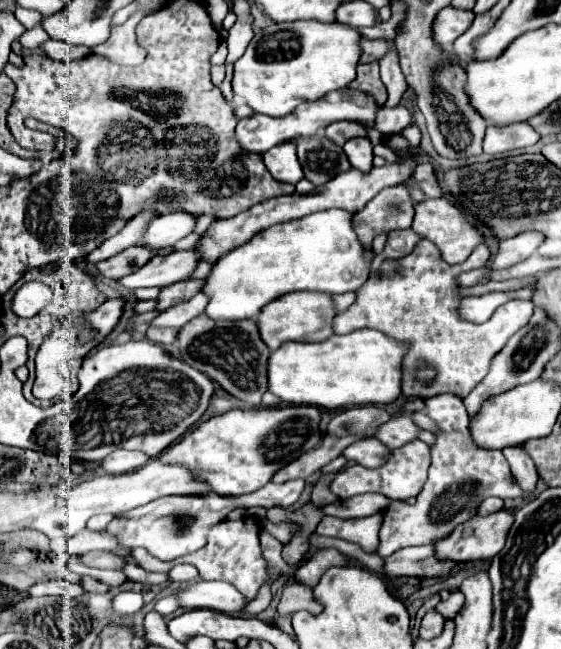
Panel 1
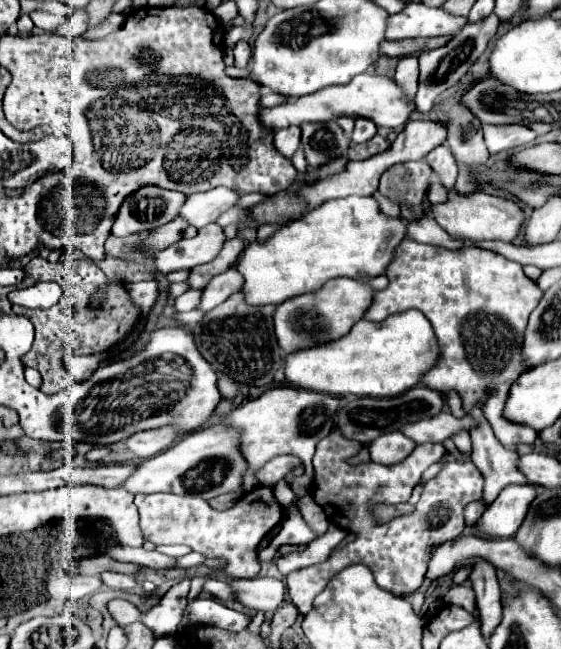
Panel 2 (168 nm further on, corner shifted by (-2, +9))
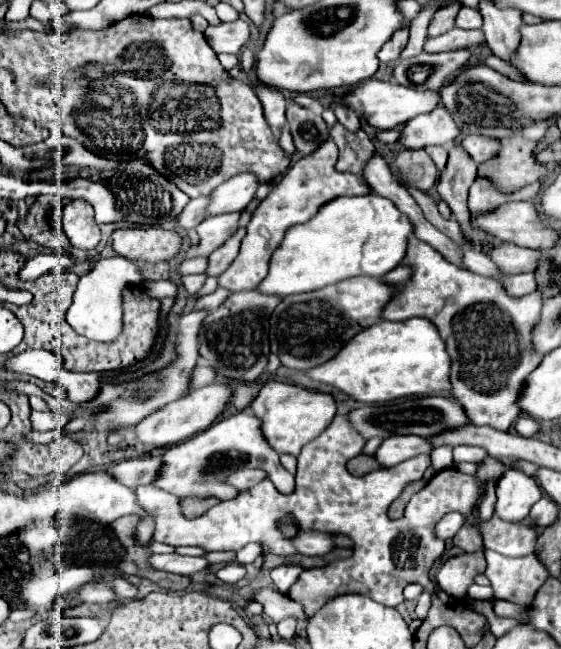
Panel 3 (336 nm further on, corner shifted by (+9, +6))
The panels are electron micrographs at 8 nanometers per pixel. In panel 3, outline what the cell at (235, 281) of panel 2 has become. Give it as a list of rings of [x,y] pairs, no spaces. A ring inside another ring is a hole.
[[[328,138],[328,140],[324,140],[324,144],[320,144],[320,148],[316,148],[316,152],[302,156],[298,162],[294,162],[288,168],[288,172],[278,182],[278,186],[256,208],[256,212],[248,224],[248,234],[242,240],[238,258],[218,278],[218,284],[222,288],[228,288],[232,292],[256,290],[256,284],[260,284],[260,280],[264,280],[264,276],[268,274],[268,264],[270,264],[272,252],[280,246],[280,240],[284,240],[284,232],[290,226],[312,220],[316,210],[320,210],[328,200],[334,200],[340,196],[364,196],[364,194],[372,192],[372,188],[368,184],[364,184],[358,176],[354,176],[350,172],[338,172],[336,162],[338,162],[338,148],[332,142],[332,138]]]

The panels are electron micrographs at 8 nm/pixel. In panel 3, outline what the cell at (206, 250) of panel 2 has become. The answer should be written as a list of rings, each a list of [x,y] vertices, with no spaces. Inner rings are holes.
[[[238,212],[232,214],[220,214],[220,216],[208,216],[202,224],[198,224],[196,232],[200,236],[200,244],[192,246],[188,250],[188,258],[192,256],[208,256],[212,250],[216,250],[220,244],[228,240],[238,230]]]

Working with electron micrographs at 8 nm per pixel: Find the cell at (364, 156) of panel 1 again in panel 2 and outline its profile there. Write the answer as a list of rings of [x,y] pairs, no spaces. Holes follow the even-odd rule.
[[[355,119],[355,129],[351,133],[351,141],[353,143],[363,143],[369,141],[371,137],[375,137],[377,127],[373,125],[373,121],[365,121],[365,119]]]

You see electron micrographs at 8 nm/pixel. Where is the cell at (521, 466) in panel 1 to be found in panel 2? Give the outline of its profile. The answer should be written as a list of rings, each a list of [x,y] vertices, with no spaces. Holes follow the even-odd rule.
[[[403,239],[399,243],[399,249],[395,249],[395,257],[391,265],[387,265],[385,269],[385,277],[389,279],[387,289],[375,293],[375,301],[371,303],[371,309],[367,309],[363,319],[375,321],[375,317],[388,317],[407,309],[419,309],[421,313],[425,313],[437,337],[439,359],[427,373],[423,373],[421,383],[441,393],[455,389],[463,399],[465,411],[469,411],[469,407],[475,401],[485,399],[485,417],[491,423],[495,437],[505,449],[511,449],[517,453],[519,443],[533,445],[537,439],[535,429],[509,423],[501,415],[511,383],[525,371],[521,363],[523,329],[527,325],[529,313],[539,305],[539,299],[543,295],[537,283],[523,273],[523,265],[509,261],[491,249],[483,249],[477,245],[465,245],[459,251],[449,251],[443,247],[433,247],[433,245],[423,245],[423,243]]]

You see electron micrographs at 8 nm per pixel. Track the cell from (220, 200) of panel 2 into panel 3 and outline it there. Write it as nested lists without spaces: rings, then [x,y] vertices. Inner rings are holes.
[[[248,172],[232,176],[232,180],[226,180],[210,194],[212,202],[208,206],[208,214],[214,216],[224,212],[242,212],[254,200],[258,186],[260,180]]]

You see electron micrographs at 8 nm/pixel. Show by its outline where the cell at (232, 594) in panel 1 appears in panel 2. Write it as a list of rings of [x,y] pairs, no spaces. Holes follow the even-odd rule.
[[[271,577],[231,579],[229,585],[233,589],[235,601],[253,611],[275,611],[285,595],[285,583]]]

